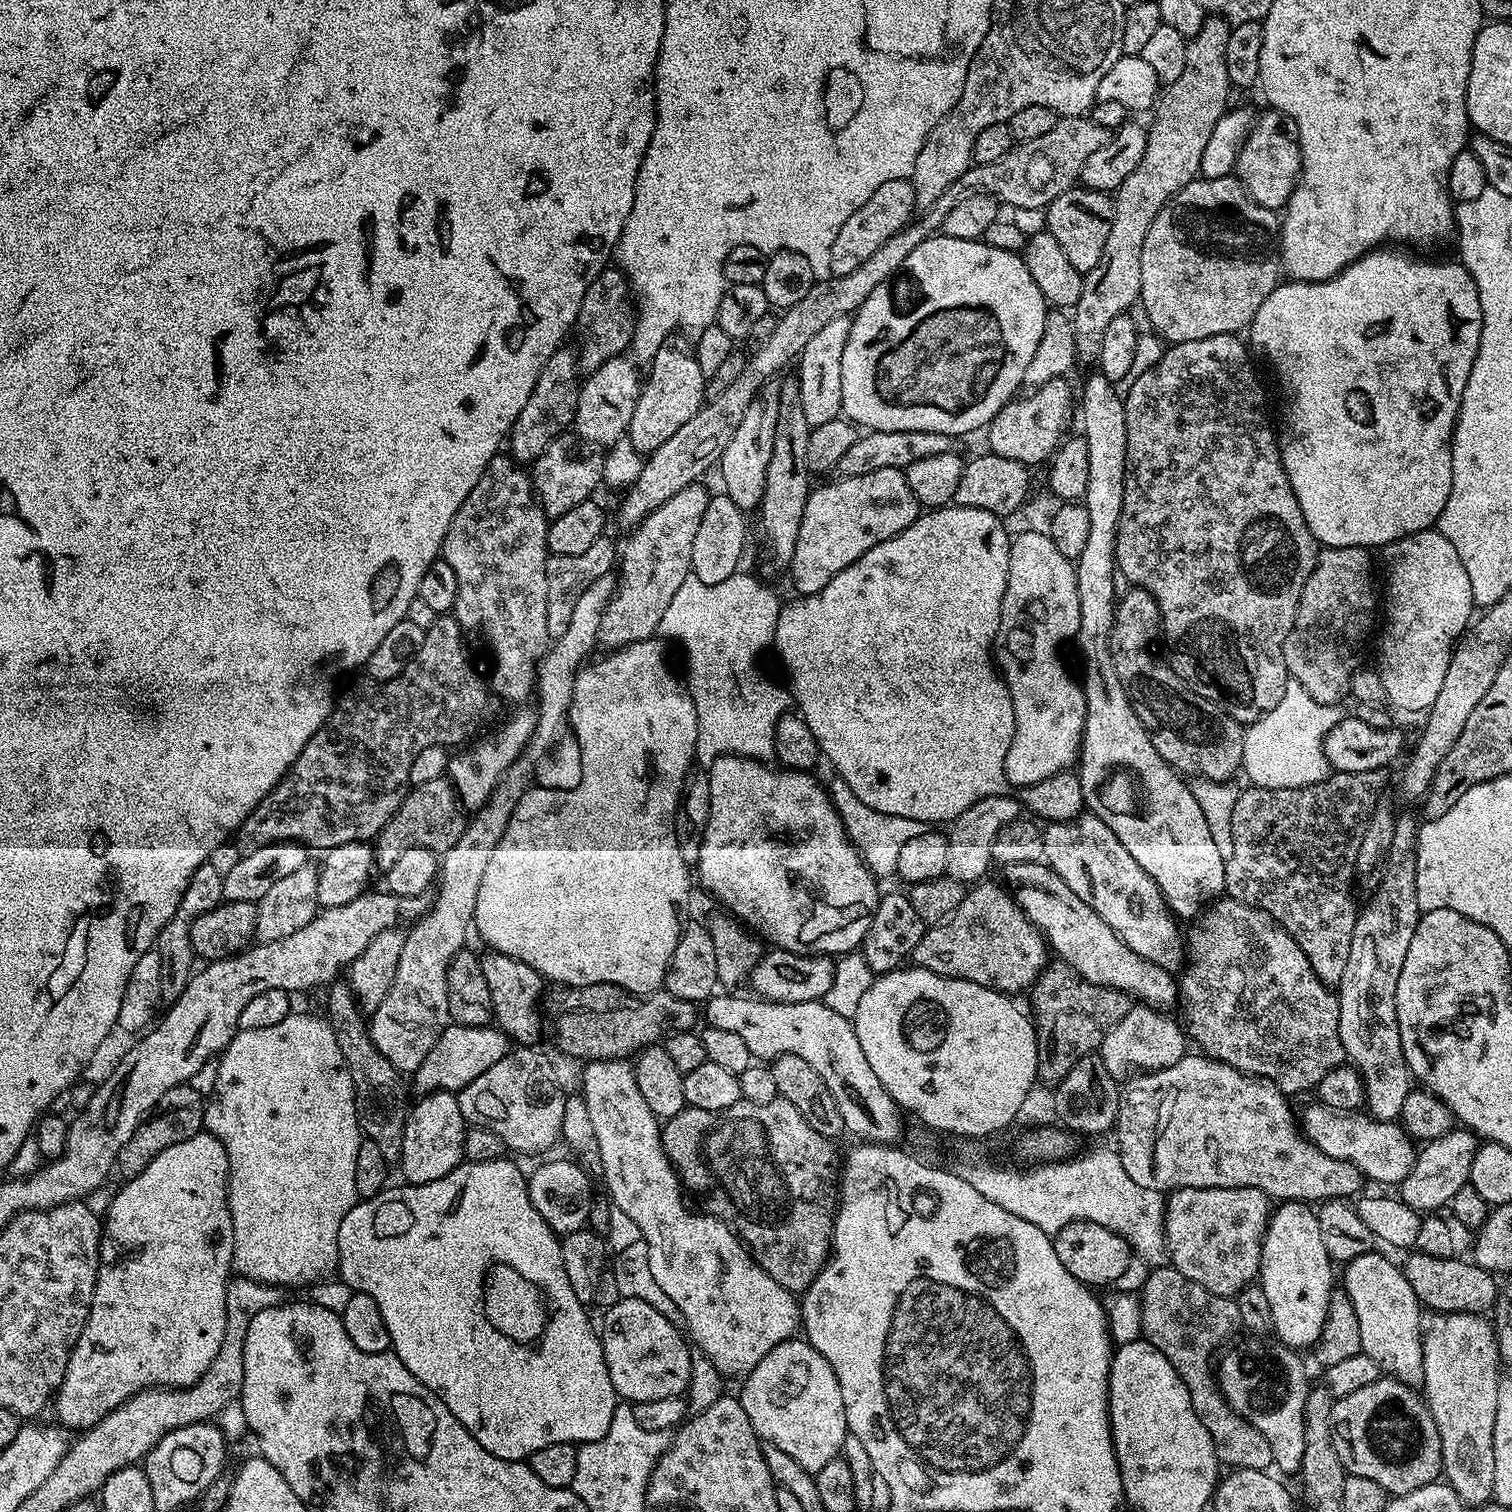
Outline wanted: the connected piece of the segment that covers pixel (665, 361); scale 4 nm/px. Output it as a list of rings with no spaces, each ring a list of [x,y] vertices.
[[[669,338],[664,341],[658,354],[647,365],[646,375],[640,386],[640,397],[634,406],[634,418],[626,439],[642,454],[658,450],[666,438],[671,438],[678,431],[678,426],[686,426],[694,414],[706,402],[706,378],[696,361],[696,353],[684,340]]]

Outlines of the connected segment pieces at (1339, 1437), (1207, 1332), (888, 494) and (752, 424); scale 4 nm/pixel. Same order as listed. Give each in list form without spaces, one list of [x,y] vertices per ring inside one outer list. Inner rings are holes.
[[[1381,1378],[1370,1382],[1370,1386],[1362,1386],[1358,1390],[1354,1390],[1354,1394],[1346,1394],[1339,1397],[1332,1405],[1332,1441],[1338,1450],[1338,1458],[1342,1462],[1345,1473],[1350,1476],[1361,1476],[1362,1478],[1370,1478],[1370,1482],[1378,1482],[1378,1486],[1384,1488],[1385,1493],[1392,1496],[1401,1496],[1410,1490],[1418,1490],[1427,1484],[1437,1483],[1441,1479],[1444,1471],[1444,1463],[1442,1462],[1442,1442],[1438,1434],[1438,1426],[1434,1422],[1434,1418],[1430,1414],[1428,1405],[1421,1393],[1415,1387],[1409,1386],[1391,1378]]]
[[[1171,1266],[1153,1267],[1138,1297],[1141,1306],[1140,1335],[1166,1354],[1166,1362],[1170,1362],[1170,1366],[1178,1370],[1182,1382],[1186,1382],[1194,1414],[1198,1414],[1202,1426],[1206,1426],[1206,1434],[1210,1434],[1214,1442],[1221,1465],[1232,1470],[1245,1468],[1262,1472],[1271,1469],[1270,1442],[1266,1442],[1255,1426],[1246,1422],[1225,1402],[1220,1387],[1216,1385],[1214,1357],[1241,1331],[1235,1299],[1210,1294],[1206,1286],[1190,1282],[1186,1274]]]
[[[898,468],[836,478],[833,484],[813,487],[802,514],[802,526],[798,526],[798,542],[794,542],[790,575],[797,593],[800,596],[818,594],[846,566],[862,558],[866,550],[906,530],[921,512],[922,506],[914,498],[908,479]]]
[[[769,382],[754,394],[754,402],[742,417],[734,438],[730,438],[726,450],[722,450],[718,471],[724,479],[723,491],[741,510],[759,509],[766,486],[766,466],[770,466],[770,454],[774,451],[774,422],[778,422],[778,394],[780,384]]]

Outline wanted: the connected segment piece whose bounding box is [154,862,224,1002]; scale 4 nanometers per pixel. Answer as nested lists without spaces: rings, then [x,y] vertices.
[[[209,862],[203,864],[198,870],[194,870],[194,878],[186,886],[182,894],[182,902],[178,902],[178,910],[174,910],[174,918],[162,926],[154,945],[154,951],[162,958],[162,994],[161,1001],[171,1002],[182,994],[182,990],[188,984],[188,979],[194,975],[192,960],[194,953],[190,946],[190,926],[198,914],[206,914],[214,910],[224,900],[222,894],[222,882],[224,881],[224,872],[216,869],[215,863]]]

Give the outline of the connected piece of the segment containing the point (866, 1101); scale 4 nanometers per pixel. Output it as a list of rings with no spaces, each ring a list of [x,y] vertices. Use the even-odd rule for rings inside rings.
[[[819,1000],[804,1002],[800,1008],[800,1048],[788,1048],[788,1054],[798,1054],[807,1064],[818,1070],[822,1082],[834,1094],[834,1102],[844,1119],[844,1127],[849,1133],[860,1136],[861,1141],[873,1144],[895,1145],[903,1130],[900,1121],[902,1109],[894,1102],[894,1098],[878,1082],[878,1074],[874,1074],[870,1062],[866,1062],[866,1054],[858,1043],[855,1023],[842,1014],[834,1014],[830,1006]]]

